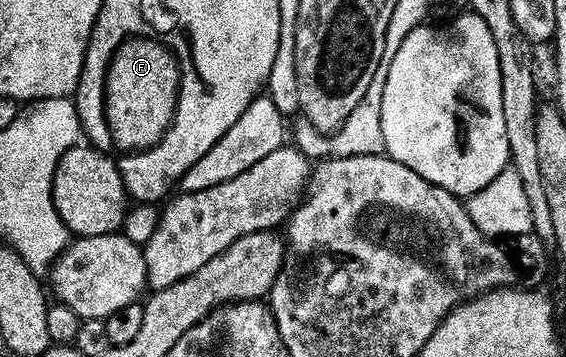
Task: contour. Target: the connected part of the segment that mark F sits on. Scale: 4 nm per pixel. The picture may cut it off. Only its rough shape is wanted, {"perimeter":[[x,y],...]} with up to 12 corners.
{"perimeter":[[148,36],[108,70],[113,144],[154,149],[176,121],[182,66]]}

